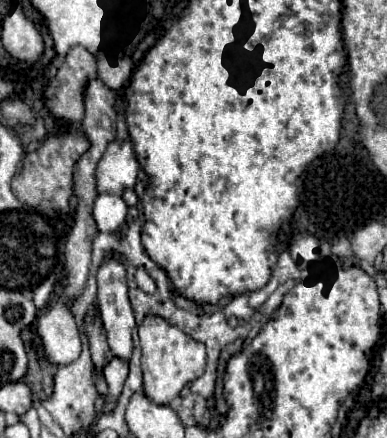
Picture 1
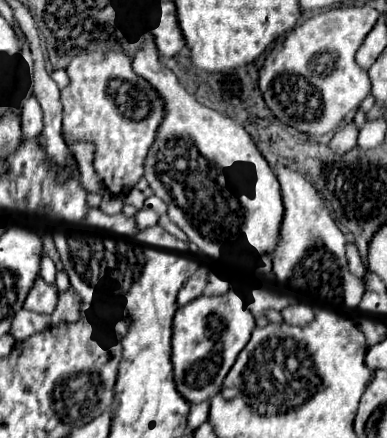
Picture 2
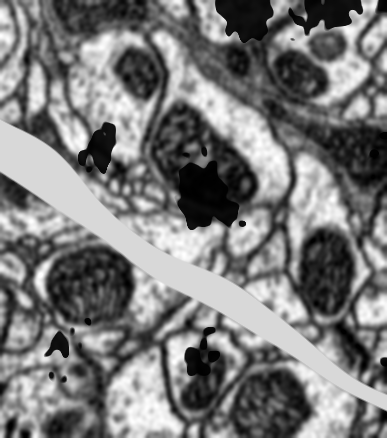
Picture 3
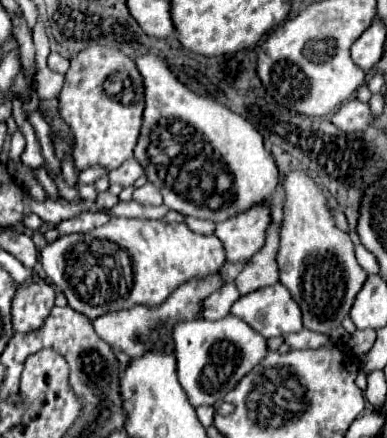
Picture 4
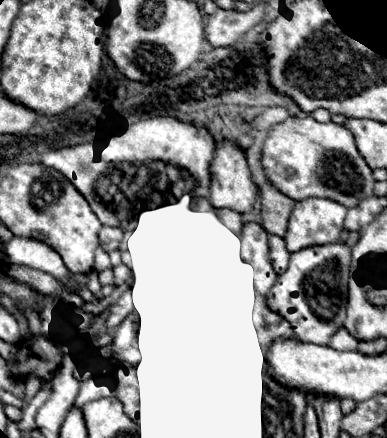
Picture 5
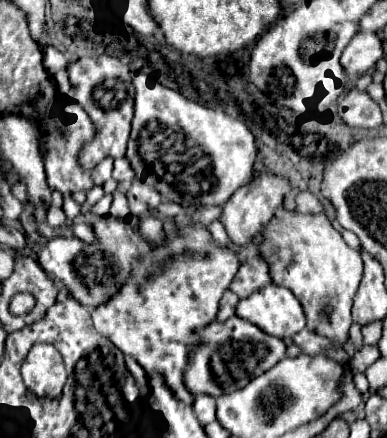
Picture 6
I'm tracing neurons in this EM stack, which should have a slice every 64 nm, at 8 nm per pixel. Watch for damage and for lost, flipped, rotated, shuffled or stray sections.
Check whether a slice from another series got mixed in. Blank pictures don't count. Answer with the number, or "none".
1

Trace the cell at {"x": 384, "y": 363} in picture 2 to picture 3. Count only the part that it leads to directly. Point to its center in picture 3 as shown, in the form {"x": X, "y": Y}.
{"x": 367, "y": 377}

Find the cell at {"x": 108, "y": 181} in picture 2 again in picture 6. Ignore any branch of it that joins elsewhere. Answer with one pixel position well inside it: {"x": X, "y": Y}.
{"x": 102, "y": 85}

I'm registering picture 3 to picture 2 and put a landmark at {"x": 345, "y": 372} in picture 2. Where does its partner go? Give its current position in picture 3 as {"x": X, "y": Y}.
{"x": 337, "y": 401}

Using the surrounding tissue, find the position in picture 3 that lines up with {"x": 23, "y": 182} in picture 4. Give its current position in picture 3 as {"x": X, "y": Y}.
{"x": 8, "y": 202}

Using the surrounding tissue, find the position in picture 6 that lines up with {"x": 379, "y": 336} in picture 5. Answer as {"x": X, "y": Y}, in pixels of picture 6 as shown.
{"x": 232, "y": 435}

